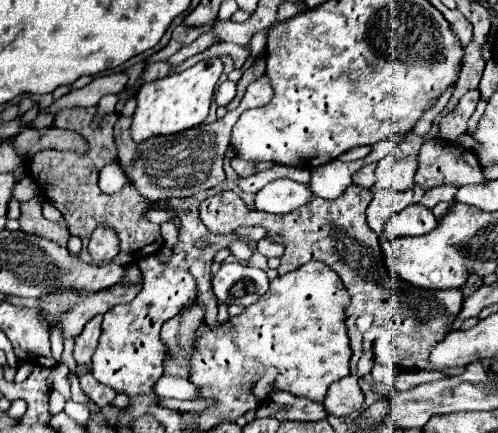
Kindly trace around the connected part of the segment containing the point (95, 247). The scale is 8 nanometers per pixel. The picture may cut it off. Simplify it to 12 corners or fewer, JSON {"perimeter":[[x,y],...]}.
{"perimeter":[[101,224],[89,240],[95,262],[113,260],[119,254],[119,238],[111,226]]}

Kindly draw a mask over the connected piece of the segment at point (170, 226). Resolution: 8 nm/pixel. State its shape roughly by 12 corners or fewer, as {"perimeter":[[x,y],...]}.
{"perimeter":[[171,220],[161,224],[163,240],[169,248],[177,244],[177,228]]}

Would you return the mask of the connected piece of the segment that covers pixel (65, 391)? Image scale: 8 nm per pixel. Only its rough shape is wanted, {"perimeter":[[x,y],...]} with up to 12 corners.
{"perimeter":[[57,364],[47,382],[53,390],[59,390],[68,401],[71,399],[67,368]]}

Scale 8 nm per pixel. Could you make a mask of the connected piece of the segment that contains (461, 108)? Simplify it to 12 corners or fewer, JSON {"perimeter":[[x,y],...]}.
{"perimeter":[[467,92],[441,118],[439,138],[453,142],[467,130],[479,92]]}

